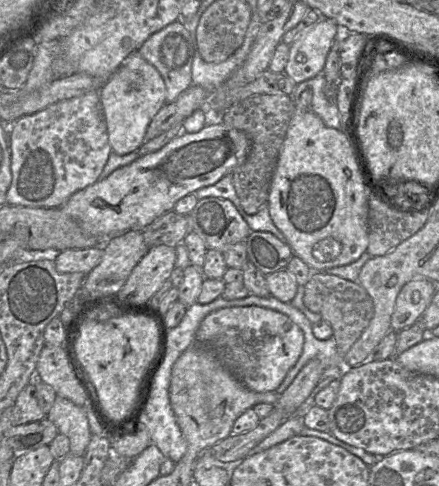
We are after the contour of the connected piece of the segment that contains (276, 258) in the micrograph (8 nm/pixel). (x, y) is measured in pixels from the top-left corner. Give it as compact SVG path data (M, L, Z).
M251 232L246 239L247 259L265 276L286 269L291 258L294 256L287 242L282 242L270 232Z

